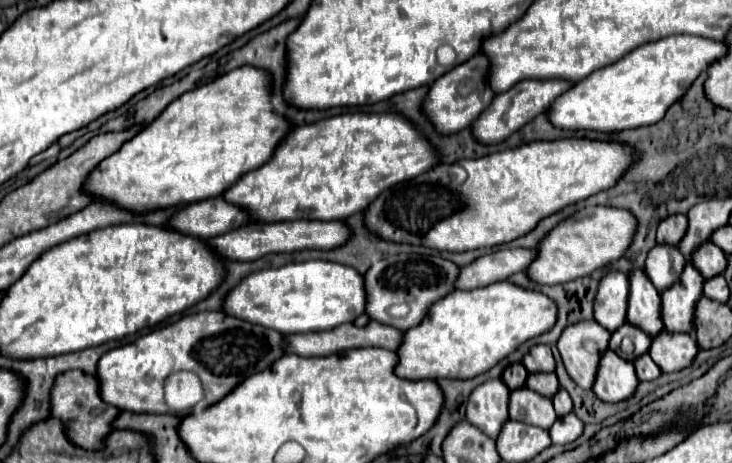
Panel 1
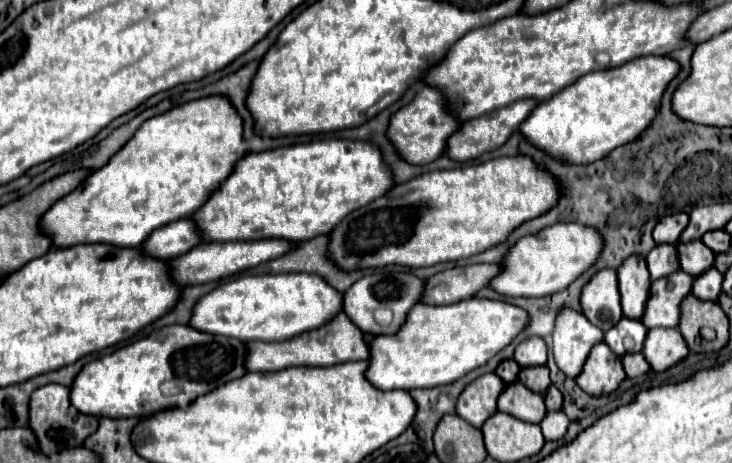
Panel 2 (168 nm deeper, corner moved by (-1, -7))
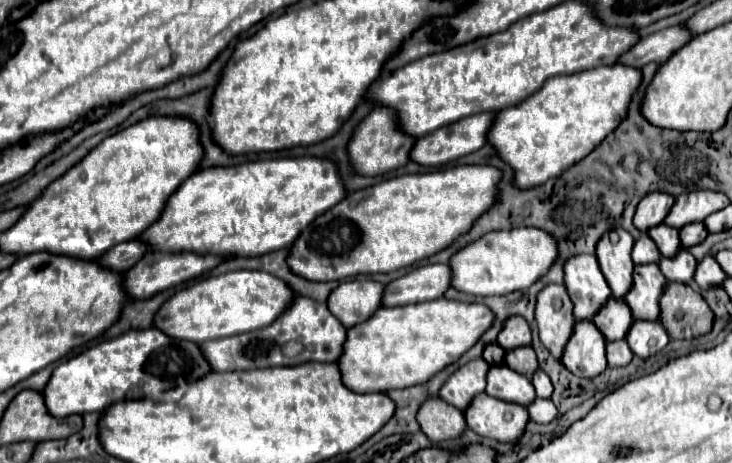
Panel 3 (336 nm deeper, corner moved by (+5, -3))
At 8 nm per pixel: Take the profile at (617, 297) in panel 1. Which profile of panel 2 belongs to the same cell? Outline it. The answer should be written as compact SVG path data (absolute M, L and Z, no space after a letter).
M603 268L591 276L581 292L581 312L591 324L607 332L623 318L615 270Z

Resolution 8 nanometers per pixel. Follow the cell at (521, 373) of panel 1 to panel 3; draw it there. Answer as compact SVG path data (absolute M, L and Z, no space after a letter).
M489 344L483 350L483 360L487 360L489 366L501 366L505 364L505 350L499 348L499 344Z

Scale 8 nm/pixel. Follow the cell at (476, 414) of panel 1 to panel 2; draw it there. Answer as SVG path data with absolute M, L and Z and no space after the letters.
M497 374L479 376L461 392L455 406L457 414L475 428L481 428L481 424L497 410L497 398L503 388L505 384Z

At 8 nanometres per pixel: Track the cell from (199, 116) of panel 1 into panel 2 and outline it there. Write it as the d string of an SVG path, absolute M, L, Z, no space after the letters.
M209 96L179 104L165 114L145 120L133 138L117 154L113 154L103 168L87 176L71 194L57 200L57 204L53 204L41 216L41 232L45 232L55 248L69 248L77 244L137 248L153 230L169 222L189 218L193 212L197 212L243 156L245 144L241 140L241 118L225 96Z

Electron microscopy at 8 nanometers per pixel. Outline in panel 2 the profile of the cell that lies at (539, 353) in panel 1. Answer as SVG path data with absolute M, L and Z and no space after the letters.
M531 336L517 344L513 358L523 368L525 366L543 366L547 362L547 346L545 346L543 338Z

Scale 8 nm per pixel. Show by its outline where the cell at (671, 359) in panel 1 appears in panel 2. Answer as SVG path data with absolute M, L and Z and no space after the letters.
M653 328L647 332L643 356L655 372L663 372L689 354L689 348L677 328Z

